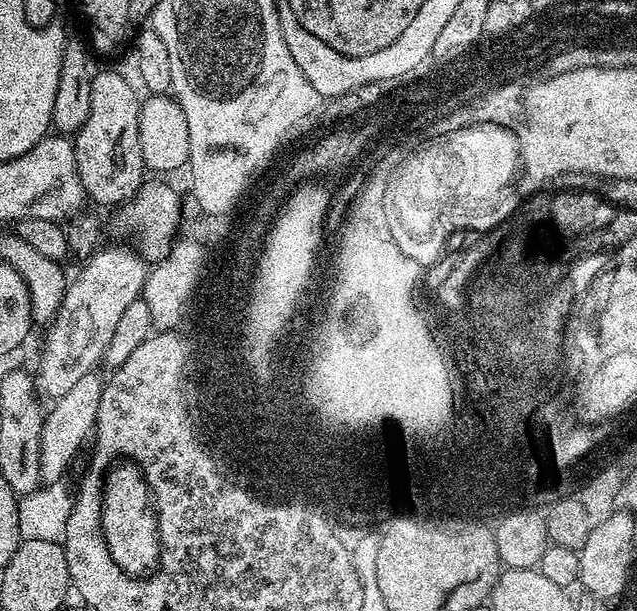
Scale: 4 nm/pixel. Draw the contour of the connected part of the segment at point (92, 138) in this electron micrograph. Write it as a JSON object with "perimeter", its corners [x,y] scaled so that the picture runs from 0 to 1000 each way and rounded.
{"perimeter":[[[154,115],[149,121],[149,128],[143,134],[143,180],[137,185],[137,200],[130,200],[130,206],[113,224],[115,244],[118,245],[118,265],[121,267],[121,277],[124,278],[124,298],[130,298],[130,311],[135,322],[141,329],[146,327],[152,334],[179,334],[179,337],[188,337],[196,332],[198,327],[217,314],[223,301],[231,293],[231,277],[224,265],[224,245],[221,244],[221,234],[218,232],[218,187],[221,185],[221,164],[212,146],[203,139],[203,131],[196,124],[188,124],[184,118],[163,118],[163,115]]]}

